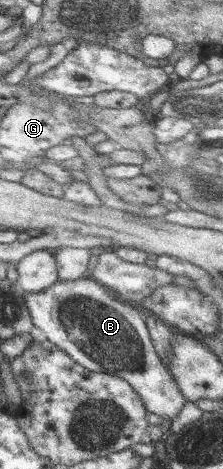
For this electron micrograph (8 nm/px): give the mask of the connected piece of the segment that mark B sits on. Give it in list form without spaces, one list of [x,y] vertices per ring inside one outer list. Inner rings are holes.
[[[88,275],[80,279],[57,280],[38,293],[22,292],[24,306],[30,313],[30,321],[44,337],[62,350],[72,361],[90,372],[114,374],[122,378],[140,396],[146,412],[162,419],[174,420],[184,405],[184,397],[161,362],[150,341],[146,327],[146,313],[134,304],[121,300],[108,288],[92,280]]]

